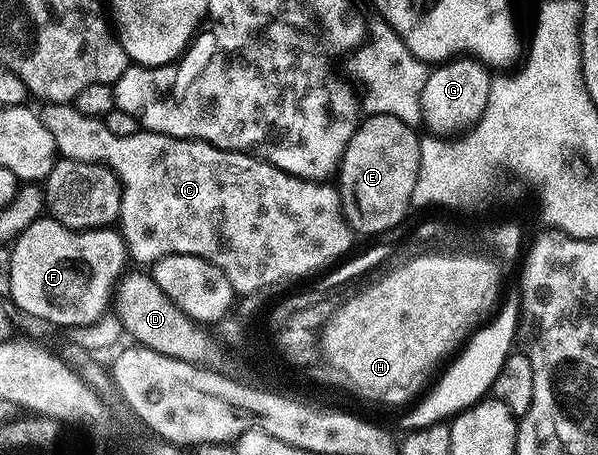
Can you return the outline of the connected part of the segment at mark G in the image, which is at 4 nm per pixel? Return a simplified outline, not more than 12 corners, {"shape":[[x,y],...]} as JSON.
{"shape":[[475,58],[431,67],[420,94],[434,134],[468,129],[488,106],[491,69]]}

